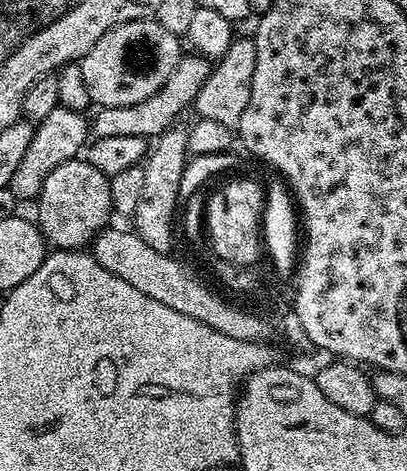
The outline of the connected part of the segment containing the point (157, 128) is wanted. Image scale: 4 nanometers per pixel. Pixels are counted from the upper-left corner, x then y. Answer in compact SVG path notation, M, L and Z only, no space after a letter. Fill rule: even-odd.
M184 55L180 57L177 65L177 71L169 77L163 89L149 99L141 103L133 103L129 107L109 107L108 109L100 108L99 114L96 115L95 121L90 122L89 129L95 137L108 137L109 135L137 135L154 139L161 136L167 129L176 124L175 121L182 115L186 109L190 110L195 103L195 96L201 91L205 79L211 74L213 68L212 62L203 55Z

